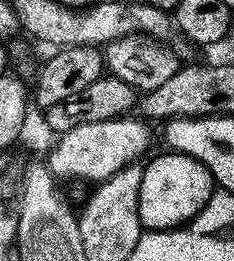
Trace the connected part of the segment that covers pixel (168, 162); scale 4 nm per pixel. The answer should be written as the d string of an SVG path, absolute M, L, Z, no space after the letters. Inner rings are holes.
M165 153L142 166L140 220L146 230L176 230L186 225L208 204L216 189L210 169L202 162L187 154Z

